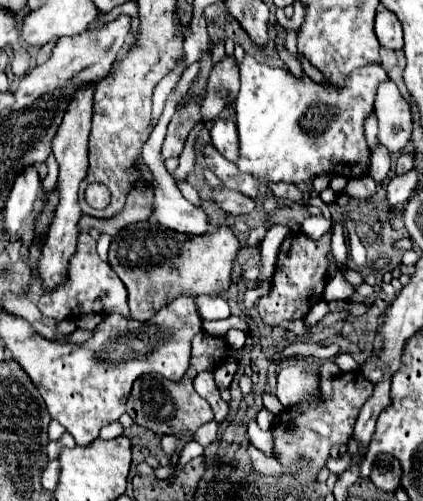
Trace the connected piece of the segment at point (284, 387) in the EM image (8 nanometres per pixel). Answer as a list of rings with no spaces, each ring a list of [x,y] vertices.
[[[291,363],[277,373],[277,399],[283,407],[299,403],[303,397],[319,389],[319,377],[301,369],[301,365]]]

